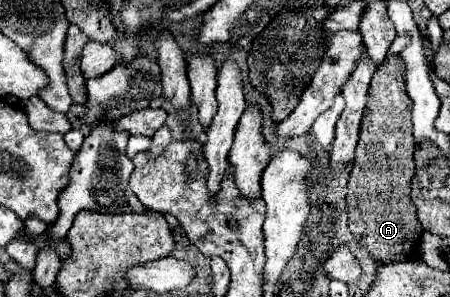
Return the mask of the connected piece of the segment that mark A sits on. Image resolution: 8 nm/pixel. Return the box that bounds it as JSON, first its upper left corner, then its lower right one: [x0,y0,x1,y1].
[348,55,422,265]

